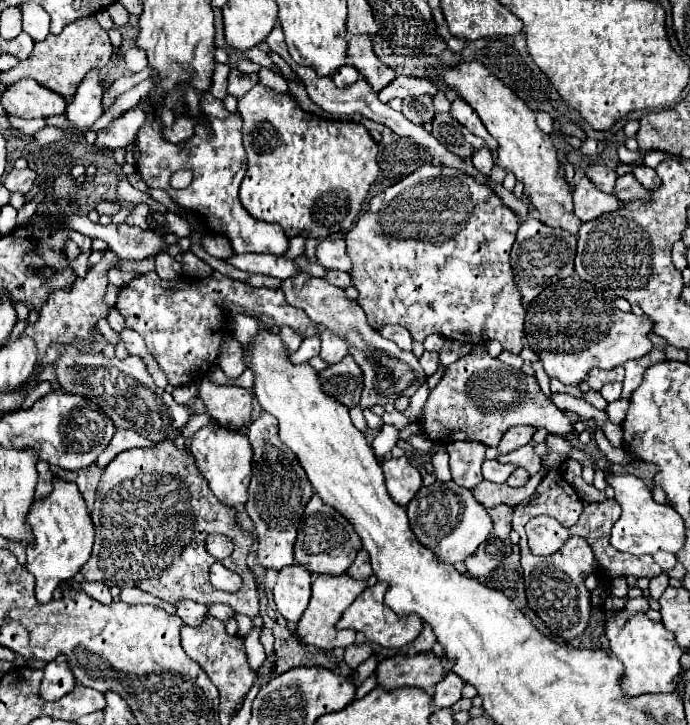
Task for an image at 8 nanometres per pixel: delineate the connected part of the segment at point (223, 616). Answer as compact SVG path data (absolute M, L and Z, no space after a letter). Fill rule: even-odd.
M223 603L209 605L209 613L211 613L213 617L219 617L221 621L227 621L227 619L231 619L231 617L233 617L233 609L231 609L231 607L227 607L227 605L223 605Z

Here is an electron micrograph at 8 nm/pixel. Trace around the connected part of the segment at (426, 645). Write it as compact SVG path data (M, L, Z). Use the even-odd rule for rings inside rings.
M423 623L423 633L413 641L413 647L417 653L425 653L425 651L431 651L433 643L435 643L435 633L433 633L431 625Z

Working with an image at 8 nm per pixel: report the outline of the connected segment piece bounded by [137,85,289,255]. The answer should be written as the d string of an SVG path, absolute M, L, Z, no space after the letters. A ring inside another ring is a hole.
M179 85L179 89L175 93L167 95L163 109L159 109L159 113L155 117L147 115L143 127L137 133L137 145L141 149L141 155L137 161L137 171L143 175L147 187L165 189L169 193L169 197L175 203L179 203L183 209L211 219L211 229L215 233L225 235L231 241L235 253L285 255L285 251L289 249L289 239L283 233L283 227L271 225L265 221L255 221L243 209L243 205L237 197L241 179L245 177L245 149L243 149L243 141L241 141L241 123L243 121L241 121L239 113L235 113L235 115L229 113L221 101L213 99L211 93L205 93L203 97L199 97L187 85ZM179 89L185 91L185 101L187 101L191 113L199 111L199 105L203 105L203 115L207 117L211 129L205 129L203 125L199 125L195 135L187 143L171 145L163 139L161 127L171 125L175 121L171 107L175 105L175 101L179 101L179 97L183 97L179 93ZM207 103L209 103L209 109L207 109ZM179 169L191 169L193 171L193 181L185 191L177 191L169 185L171 175Z

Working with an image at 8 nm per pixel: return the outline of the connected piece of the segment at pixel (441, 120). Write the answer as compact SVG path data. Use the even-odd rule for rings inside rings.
M437 113L431 125L433 125L431 135L461 159L467 159L475 151L485 147L485 141L475 137L473 133L469 139L469 131L461 123L457 123L449 113ZM469 143L471 143L471 151L469 151Z

